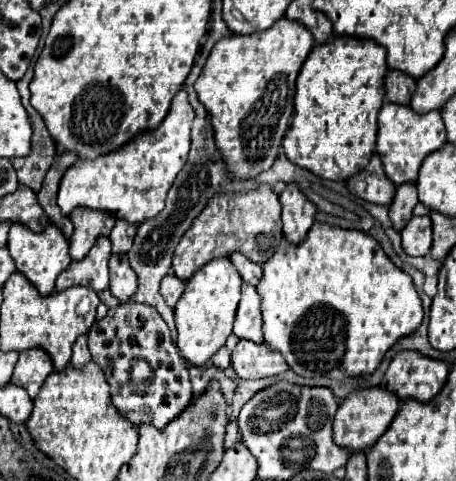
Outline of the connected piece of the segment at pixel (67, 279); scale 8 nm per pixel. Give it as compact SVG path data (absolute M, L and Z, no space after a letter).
M98 237L90 253L80 259L72 261L56 279L56 291L64 291L72 285L84 285L98 291L108 289L108 257L112 251L112 243L108 237Z

